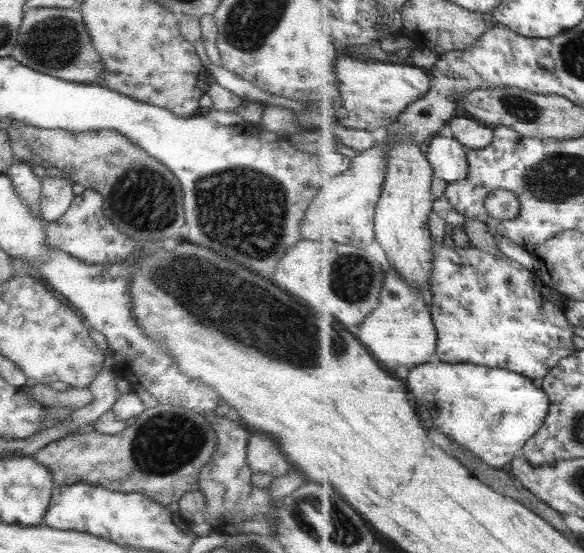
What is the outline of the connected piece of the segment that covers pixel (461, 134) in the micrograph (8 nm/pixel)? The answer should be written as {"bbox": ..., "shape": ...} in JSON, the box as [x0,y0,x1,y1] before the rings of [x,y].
{"bbox":[447,113,494,149],"shape":[[[464,113],[458,114],[448,124],[447,132],[467,148],[481,149],[493,143],[494,127]]]}

